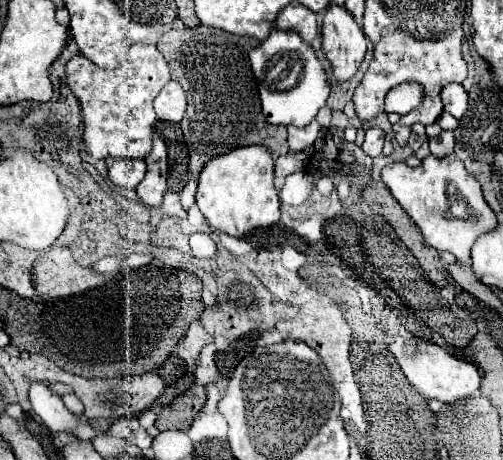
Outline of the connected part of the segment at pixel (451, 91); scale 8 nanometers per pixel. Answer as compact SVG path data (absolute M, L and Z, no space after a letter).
M451 83L441 91L443 107L449 111L455 119L461 119L467 111L467 91L459 83Z

